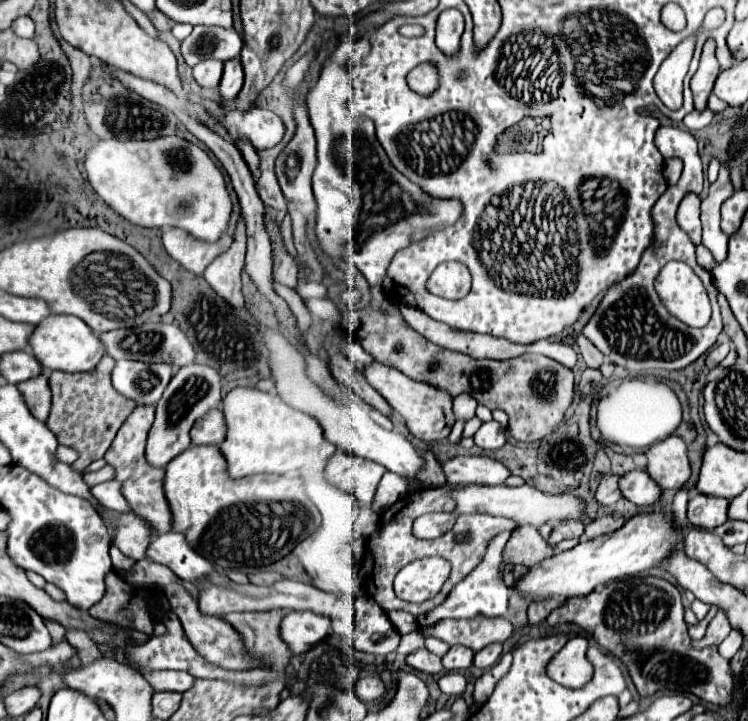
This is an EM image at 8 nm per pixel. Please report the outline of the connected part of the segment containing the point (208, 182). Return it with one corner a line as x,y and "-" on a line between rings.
159,137
153,141
99,141
87,151
85,169
93,189
127,221
141,227
181,227
203,241
217,241
227,229
231,199
225,179
209,155
181,137

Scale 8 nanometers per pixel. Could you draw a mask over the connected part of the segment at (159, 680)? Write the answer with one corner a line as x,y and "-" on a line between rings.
149,671
143,677
155,691
177,691
177,693
183,693
195,681
195,677
191,677
185,671

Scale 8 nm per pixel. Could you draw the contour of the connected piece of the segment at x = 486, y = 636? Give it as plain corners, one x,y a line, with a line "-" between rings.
477,617
473,621
441,619
421,631
425,637
435,637
449,645
465,645
469,649
481,651
491,643
505,643
511,637
513,627
507,619

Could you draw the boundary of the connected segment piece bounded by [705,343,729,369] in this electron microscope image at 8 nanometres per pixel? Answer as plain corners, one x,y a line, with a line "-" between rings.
723,343
723,345
715,347
715,349
711,349
709,355
707,355
707,359
705,359
707,367
709,367
709,369
715,367
719,361
723,361
723,359
727,357
727,353
729,353
729,343

